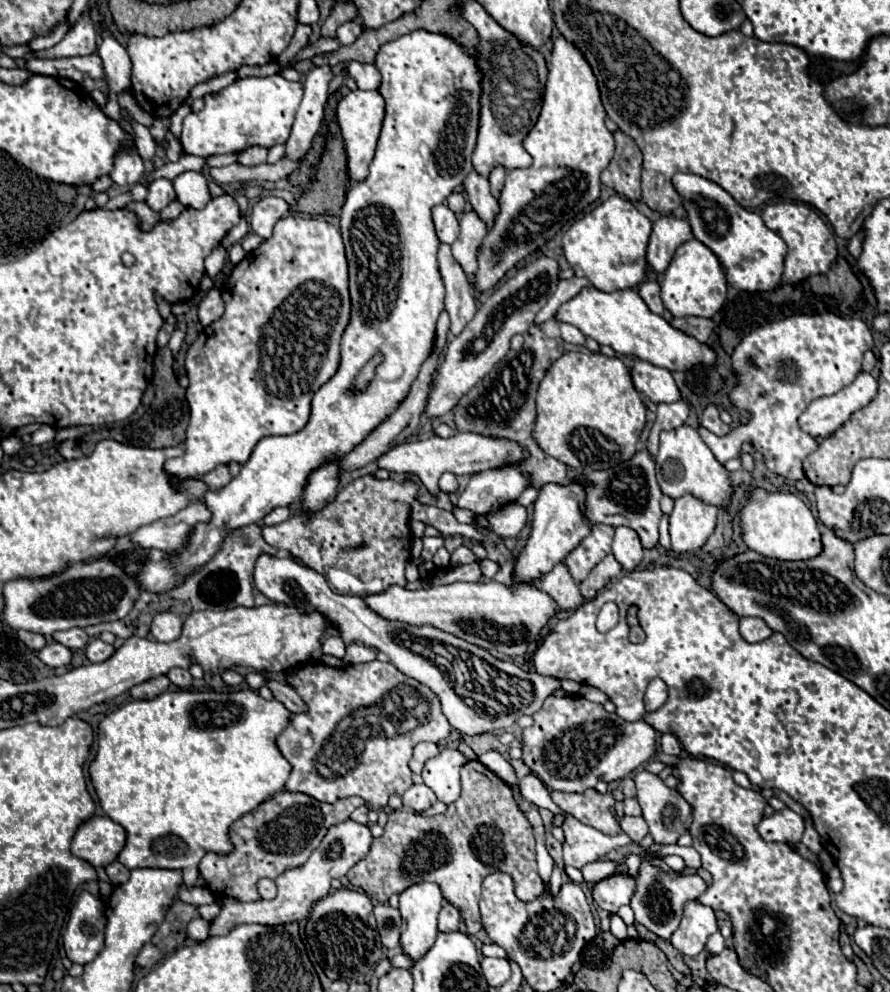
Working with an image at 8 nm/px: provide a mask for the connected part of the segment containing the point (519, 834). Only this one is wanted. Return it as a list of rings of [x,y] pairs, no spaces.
[[[474,759],[462,767],[462,795],[458,801],[450,803],[442,815],[434,817],[392,811],[384,835],[374,839],[370,853],[358,861],[346,877],[354,887],[364,889],[368,897],[380,903],[414,883],[436,881],[444,899],[460,909],[464,931],[476,935],[482,929],[478,911],[480,885],[482,879],[494,871],[510,873],[516,883],[536,879],[536,885],[524,883],[524,897],[526,893],[534,893],[534,889],[542,891],[542,879],[536,871],[532,825],[518,809],[510,787]]]

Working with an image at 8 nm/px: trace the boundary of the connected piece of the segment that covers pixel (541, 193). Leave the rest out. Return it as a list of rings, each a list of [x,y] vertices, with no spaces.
[[[564,37],[554,41],[552,63],[544,91],[544,103],[536,125],[524,139],[524,149],[532,155],[534,163],[528,169],[510,169],[506,173],[506,183],[500,193],[498,205],[500,211],[494,219],[494,225],[488,229],[478,257],[478,269],[472,279],[472,287],[480,293],[488,293],[494,285],[524,257],[544,247],[564,225],[572,223],[588,205],[600,197],[600,173],[608,167],[614,155],[614,137],[604,125],[604,107],[600,103],[600,91],[596,77],[582,57],[582,53],[570,45]]]

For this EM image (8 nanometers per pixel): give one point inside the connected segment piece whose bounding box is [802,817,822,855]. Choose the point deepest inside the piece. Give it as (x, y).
(811, 839)

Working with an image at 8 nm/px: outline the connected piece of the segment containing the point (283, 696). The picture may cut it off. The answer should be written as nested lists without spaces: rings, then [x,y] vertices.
[[[268,679],[266,685],[272,689],[274,697],[276,697],[280,703],[284,703],[284,707],[290,709],[292,713],[306,713],[306,711],[308,711],[308,707],[304,705],[302,697],[300,697],[292,687],[288,687],[288,685],[280,685],[280,683],[272,681],[272,679]]]

